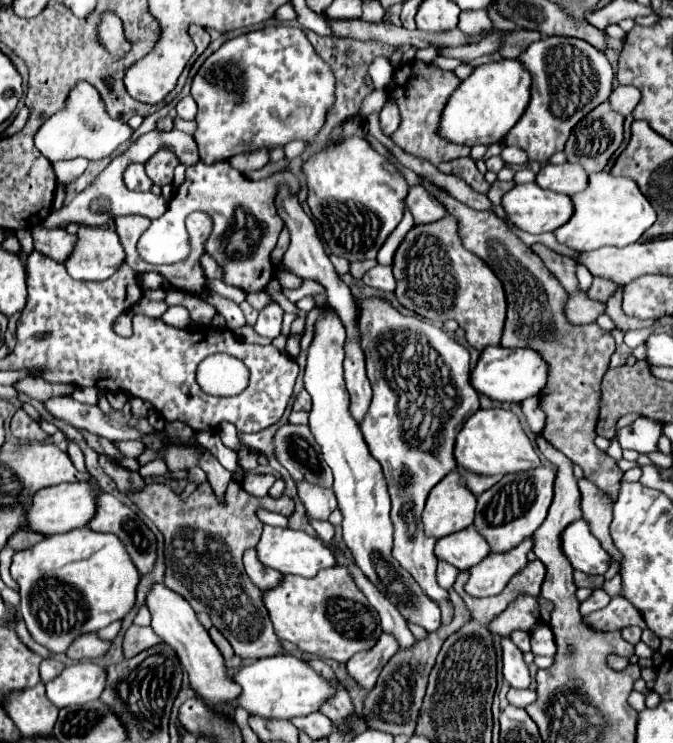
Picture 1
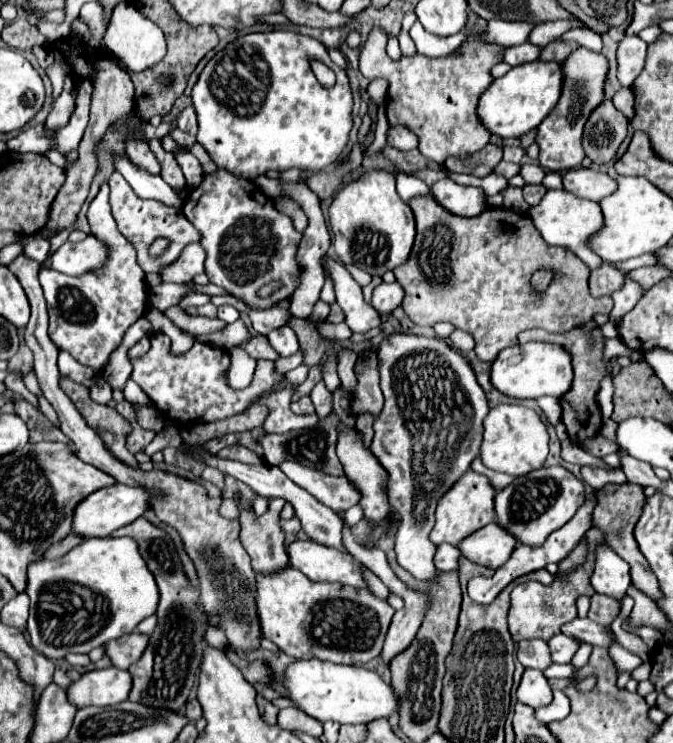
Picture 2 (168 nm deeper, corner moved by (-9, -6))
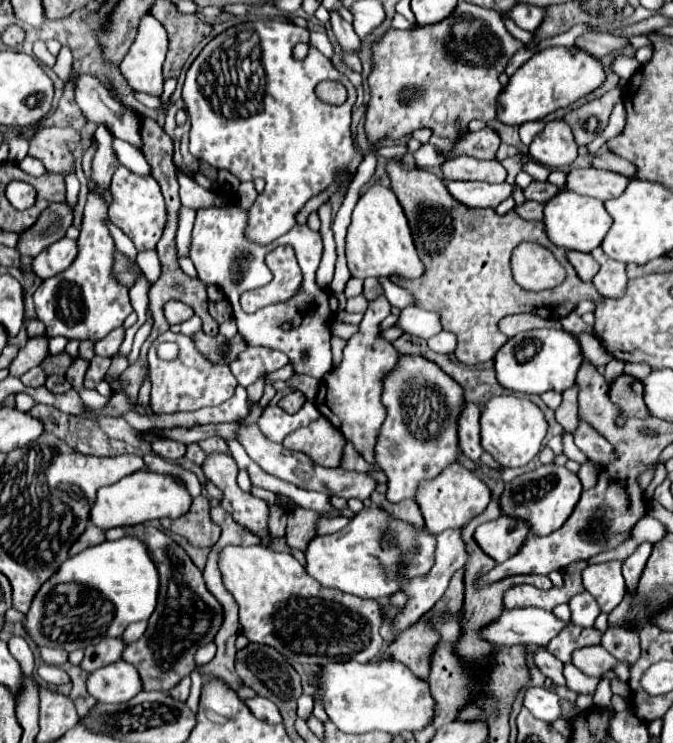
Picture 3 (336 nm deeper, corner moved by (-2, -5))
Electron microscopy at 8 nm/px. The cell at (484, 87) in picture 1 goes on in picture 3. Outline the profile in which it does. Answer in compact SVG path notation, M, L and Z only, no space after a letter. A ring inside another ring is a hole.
M550 47L528 59L508 81L498 95L496 119L510 127L520 127L528 121L540 121L556 109L568 107L584 95L598 89L604 81L604 69L592 55L576 47Z

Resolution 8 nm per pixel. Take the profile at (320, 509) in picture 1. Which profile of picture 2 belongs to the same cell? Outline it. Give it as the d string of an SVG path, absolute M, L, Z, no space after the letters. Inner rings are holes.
M291 460L281 462L279 468L289 480L293 480L297 486L307 490L311 496L315 496L335 512L347 510L361 500L361 492L347 476L331 476L317 468L309 468Z

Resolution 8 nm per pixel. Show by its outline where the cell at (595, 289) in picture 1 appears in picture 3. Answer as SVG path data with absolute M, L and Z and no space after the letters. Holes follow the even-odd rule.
M568 251L568 261L572 263L572 267L576 269L578 277L586 283L590 283L594 279L594 275L598 273L598 261L590 255L590 253L578 253L578 251Z

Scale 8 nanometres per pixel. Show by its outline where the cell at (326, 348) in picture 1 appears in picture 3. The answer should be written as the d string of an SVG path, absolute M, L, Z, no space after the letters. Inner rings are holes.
M406 307L402 309L396 325L398 329L418 335L422 339L430 339L432 335L436 335L442 327L438 321L438 315L432 311L424 311L424 309L414 309L414 307Z

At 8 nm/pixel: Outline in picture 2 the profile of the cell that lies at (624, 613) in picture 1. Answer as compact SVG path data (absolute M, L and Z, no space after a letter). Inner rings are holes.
M575 618L567 624L563 624L561 632L565 636L571 636L571 638L581 640L581 642L589 642L593 646L607 648L611 644L611 638L607 636L607 628L597 624L597 622L591 622L589 618Z

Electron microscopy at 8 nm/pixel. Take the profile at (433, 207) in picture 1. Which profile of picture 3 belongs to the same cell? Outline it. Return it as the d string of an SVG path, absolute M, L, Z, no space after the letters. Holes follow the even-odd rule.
M446 181L446 189L466 207L498 207L500 201L512 195L510 183L488 185L482 181Z

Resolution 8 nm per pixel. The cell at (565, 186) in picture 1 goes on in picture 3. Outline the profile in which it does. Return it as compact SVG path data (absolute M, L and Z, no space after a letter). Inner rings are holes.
M596 167L570 169L566 177L568 191L574 191L578 195L588 195L600 201L622 195L626 185L628 185L628 177L612 171L602 171Z

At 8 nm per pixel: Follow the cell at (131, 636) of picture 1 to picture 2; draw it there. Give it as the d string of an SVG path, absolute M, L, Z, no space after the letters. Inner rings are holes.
M133 632L129 636L121 636L105 644L105 654L111 658L111 664L115 668L127 670L131 664L135 664L141 658L145 644L149 644L149 638L141 636L139 632Z

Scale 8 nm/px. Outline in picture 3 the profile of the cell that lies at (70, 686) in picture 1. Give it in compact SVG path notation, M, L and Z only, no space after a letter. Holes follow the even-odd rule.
M116 661L90 673L86 689L100 703L126 703L142 691L142 683L130 663Z

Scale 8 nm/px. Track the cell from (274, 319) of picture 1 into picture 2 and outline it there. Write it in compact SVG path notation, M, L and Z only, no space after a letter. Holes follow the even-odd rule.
M279 328L279 330L273 330L267 334L269 336L269 344L273 346L273 350L281 356L281 358L287 358L291 354L295 354L299 350L299 342L297 342L297 336L291 328Z

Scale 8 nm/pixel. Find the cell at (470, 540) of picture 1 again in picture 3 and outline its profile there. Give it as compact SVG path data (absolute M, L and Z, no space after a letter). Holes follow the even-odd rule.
M502 515L490 523L482 523L476 529L474 539L478 547L486 555L490 555L490 559L494 559L496 563L504 563L520 549L528 533L530 533L528 523Z

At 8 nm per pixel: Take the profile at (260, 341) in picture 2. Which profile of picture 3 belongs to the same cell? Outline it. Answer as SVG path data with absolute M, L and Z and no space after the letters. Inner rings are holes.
M196 333L194 335L196 345L206 353L206 357L214 363L230 363L236 359L236 355L242 353L242 349L248 349L248 343L244 339L240 339L240 335L226 339L224 335L206 335L206 333Z

